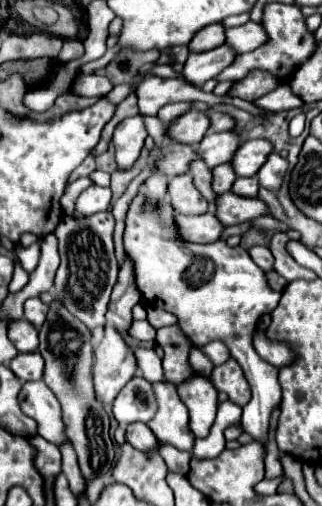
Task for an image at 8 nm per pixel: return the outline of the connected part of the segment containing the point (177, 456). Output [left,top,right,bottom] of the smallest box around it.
[158,445,192,475]

